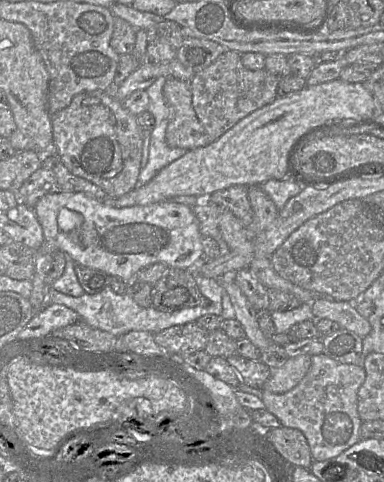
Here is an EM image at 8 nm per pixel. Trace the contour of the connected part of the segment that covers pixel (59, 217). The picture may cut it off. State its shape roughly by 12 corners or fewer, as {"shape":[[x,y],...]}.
{"shape":[[41,197],[29,301],[49,306],[52,251],[128,286],[203,260],[191,207]]}

